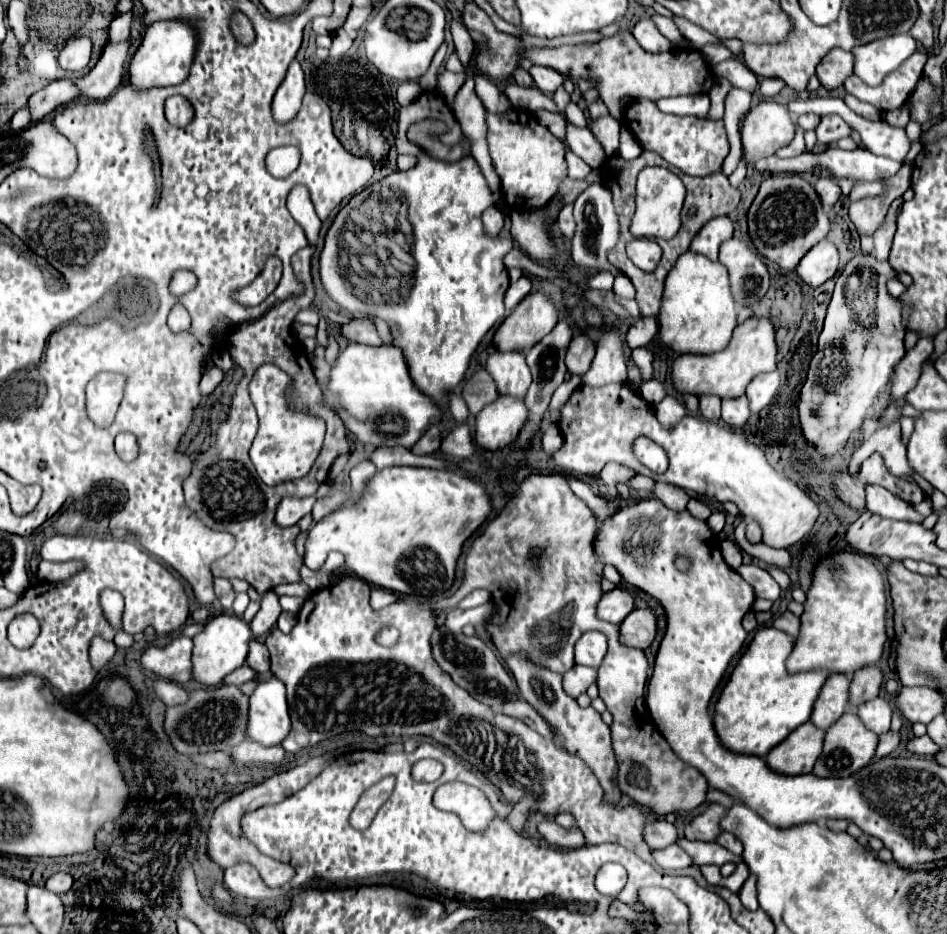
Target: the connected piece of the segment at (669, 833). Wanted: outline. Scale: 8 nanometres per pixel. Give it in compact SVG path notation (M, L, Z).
M658 819L648 823L648 829L644 831L644 839L648 839L648 845L652 849L664 849L666 845L678 841L678 829L674 823L666 819Z

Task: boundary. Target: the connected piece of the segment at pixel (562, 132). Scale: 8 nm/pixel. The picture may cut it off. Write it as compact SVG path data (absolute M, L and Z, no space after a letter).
M540 111L536 113L540 125L544 125L556 139L560 141L566 141L566 119L558 113L552 113L552 111Z

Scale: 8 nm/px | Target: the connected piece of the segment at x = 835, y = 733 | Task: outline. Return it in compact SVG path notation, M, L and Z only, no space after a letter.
M852 711L844 713L840 717L840 721L836 721L836 725L832 725L826 731L824 751L818 757L812 773L816 773L818 777L848 777L872 761L876 747L878 747L878 735L872 733L870 729L866 729L866 725L860 721L860 717L856 713L852 713Z

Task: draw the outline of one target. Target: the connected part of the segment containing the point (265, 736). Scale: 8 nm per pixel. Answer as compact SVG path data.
M278 677L260 681L250 695L246 737L264 745L280 745L290 731L286 687Z

